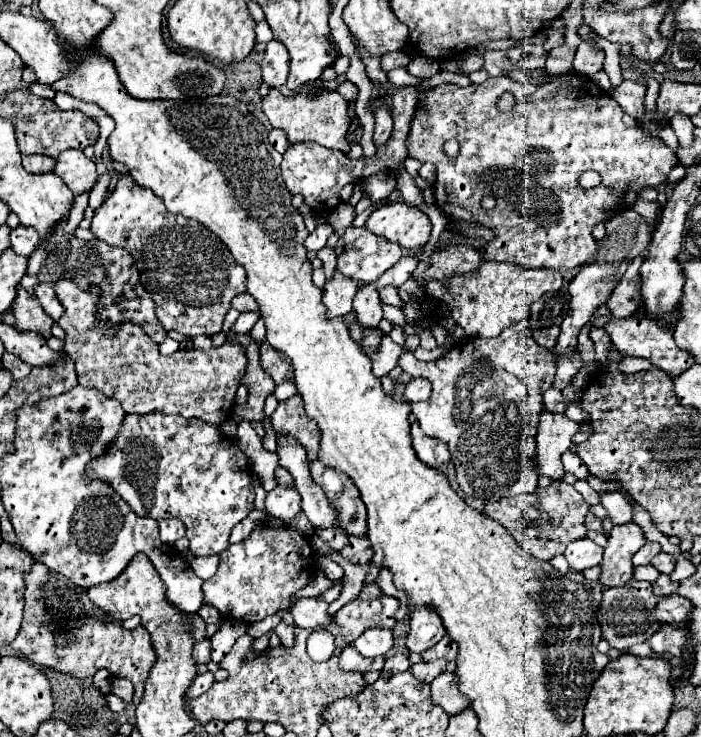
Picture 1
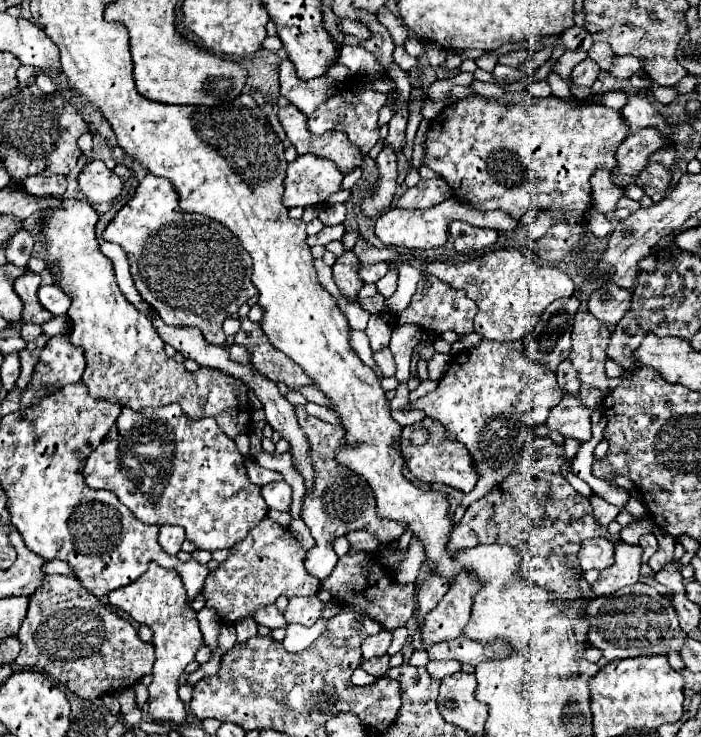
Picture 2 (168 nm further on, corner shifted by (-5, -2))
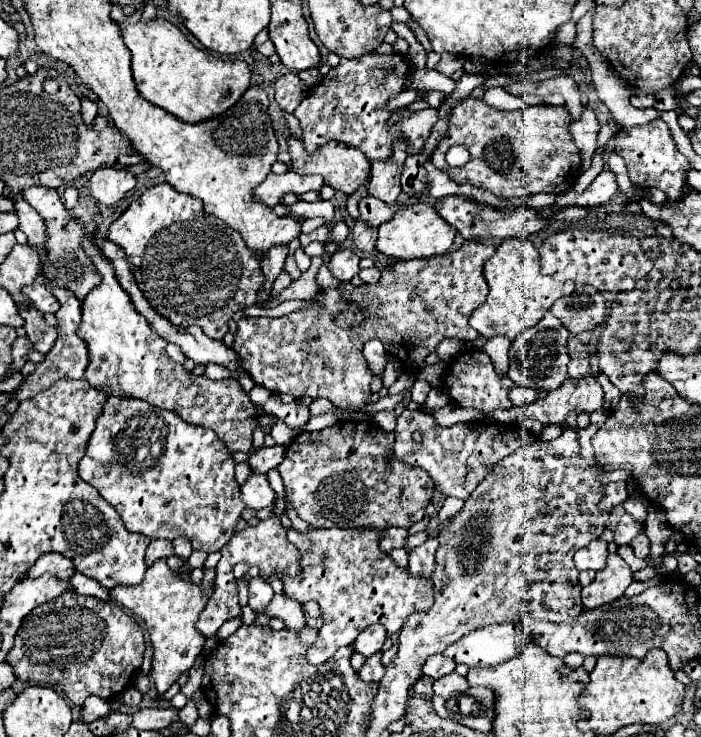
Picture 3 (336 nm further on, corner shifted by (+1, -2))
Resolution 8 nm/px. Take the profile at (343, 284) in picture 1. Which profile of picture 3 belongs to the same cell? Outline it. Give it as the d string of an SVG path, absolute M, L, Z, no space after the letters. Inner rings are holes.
M337 250L329 260L327 268L337 280L349 282L353 276L359 274L359 256L351 250Z

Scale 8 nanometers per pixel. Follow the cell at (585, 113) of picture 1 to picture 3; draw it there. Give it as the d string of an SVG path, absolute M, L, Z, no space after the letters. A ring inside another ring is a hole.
M467 98L453 108L447 136L433 150L431 162L447 172L453 182L489 190L505 200L525 198L535 192L563 194L573 186L581 170L581 152L567 130L569 122L571 116L565 106L535 104L513 112L499 112L483 100ZM453 144L465 146L471 154L469 162L461 168L445 162L445 152Z

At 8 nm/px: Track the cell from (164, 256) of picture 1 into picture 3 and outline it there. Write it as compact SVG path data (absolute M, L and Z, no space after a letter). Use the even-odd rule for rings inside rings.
M167 182L147 188L139 200L109 226L107 240L121 246L127 254L127 262L135 276L135 282L147 302L175 326L197 324L209 338L221 340L227 334L227 322L245 306L255 304L257 290L265 282L259 270L259 258L249 252L239 232L229 228L217 216L209 216L201 210L201 200L177 192Z

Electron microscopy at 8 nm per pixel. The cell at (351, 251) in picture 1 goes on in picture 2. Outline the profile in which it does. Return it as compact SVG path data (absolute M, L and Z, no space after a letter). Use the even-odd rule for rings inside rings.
M379 262L379 264L373 264L373 266L361 266L359 270L359 276L363 282L367 284L375 284L379 278L383 278L389 270L389 264L387 262Z

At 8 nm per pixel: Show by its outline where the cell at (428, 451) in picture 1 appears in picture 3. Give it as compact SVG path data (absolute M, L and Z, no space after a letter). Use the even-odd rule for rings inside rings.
M405 408L403 414L397 416L395 426L395 458L403 464L417 466L425 470L437 492L443 496L455 496L461 500L467 500L469 494L479 486L479 482L489 474L489 470L495 468L499 460L509 456L513 450L533 442L533 434L523 424L487 424L487 422L459 422L449 428L443 428L435 424L431 414L425 414L421 410L409 410ZM415 430L423 432L421 442L413 442L411 434Z

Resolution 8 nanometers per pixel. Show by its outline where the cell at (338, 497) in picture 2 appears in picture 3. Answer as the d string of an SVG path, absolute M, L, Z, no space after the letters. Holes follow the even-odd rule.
M345 422L323 428L319 432L301 432L289 444L279 474L287 488L287 500L301 520L311 528L387 528L401 526L409 528L423 518L423 508L431 500L433 482L429 474L419 468L409 468L397 458L391 460L391 468L385 462L385 452L393 450L393 432L381 430L373 422Z

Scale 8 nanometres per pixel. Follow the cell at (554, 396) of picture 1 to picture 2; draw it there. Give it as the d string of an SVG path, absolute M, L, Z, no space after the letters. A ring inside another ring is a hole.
M569 360L559 364L559 368L557 368L557 380L559 380L559 386L565 390L565 394L579 392L579 386L581 386L579 384L579 376L575 372L575 366Z

